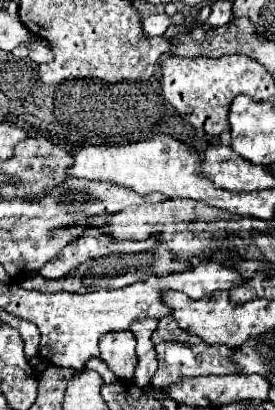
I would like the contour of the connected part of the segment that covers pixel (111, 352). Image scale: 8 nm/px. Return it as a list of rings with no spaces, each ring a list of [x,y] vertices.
[[[109,332],[99,340],[101,360],[113,370],[119,378],[133,378],[133,370],[137,366],[135,356],[135,340],[131,332]]]

